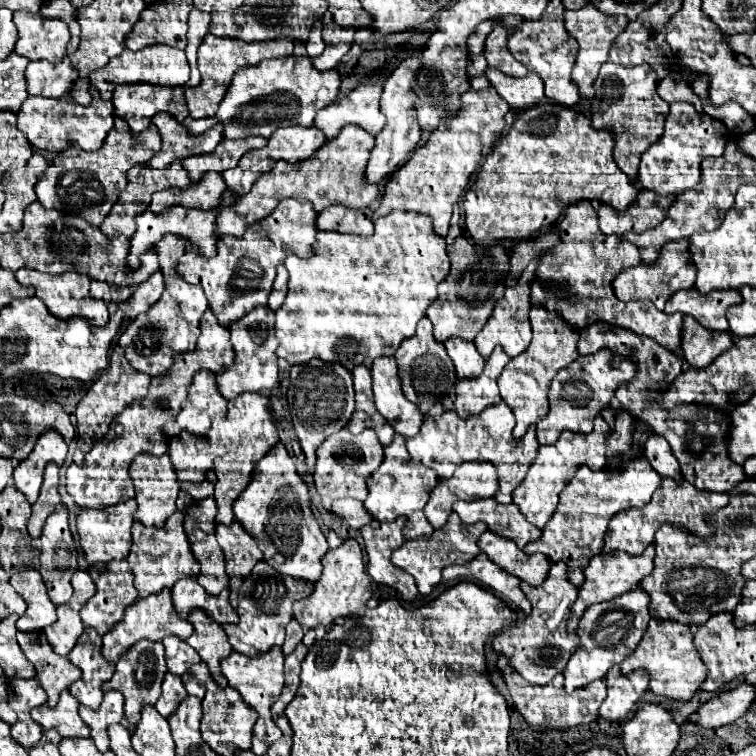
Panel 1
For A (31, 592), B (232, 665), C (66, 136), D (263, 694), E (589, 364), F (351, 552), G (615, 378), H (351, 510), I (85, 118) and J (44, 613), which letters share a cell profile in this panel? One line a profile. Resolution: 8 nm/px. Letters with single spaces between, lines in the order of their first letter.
A J
B D
C I
E G
F
H

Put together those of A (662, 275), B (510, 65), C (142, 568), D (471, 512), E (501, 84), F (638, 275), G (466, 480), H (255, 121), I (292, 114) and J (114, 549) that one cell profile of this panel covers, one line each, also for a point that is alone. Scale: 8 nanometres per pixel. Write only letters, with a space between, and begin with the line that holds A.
A F
B
C
D
E
G
H I
J

